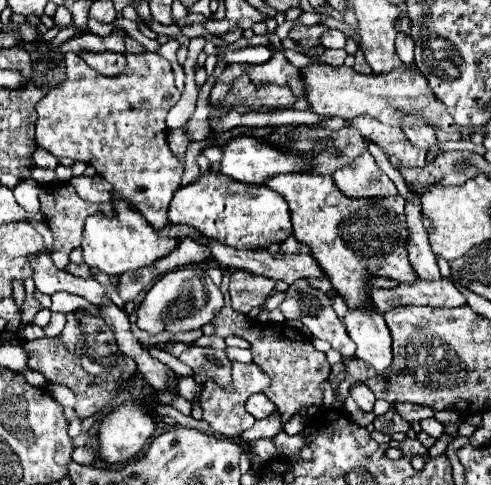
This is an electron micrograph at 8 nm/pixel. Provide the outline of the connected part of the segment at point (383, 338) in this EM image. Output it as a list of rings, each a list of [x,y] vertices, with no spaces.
[[[372,306],[348,310],[344,316],[346,330],[356,344],[356,358],[368,362],[378,374],[392,364],[392,338],[388,326]]]

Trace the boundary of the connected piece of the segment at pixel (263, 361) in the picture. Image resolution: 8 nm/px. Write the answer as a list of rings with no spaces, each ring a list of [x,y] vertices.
[[[226,294],[226,304],[216,314],[216,318],[208,322],[202,330],[204,334],[216,334],[216,336],[242,336],[252,344],[250,350],[252,350],[254,362],[272,376],[272,384],[264,394],[276,404],[282,416],[282,424],[286,424],[300,408],[322,406],[320,386],[322,382],[328,380],[328,374],[330,374],[330,364],[324,352],[318,352],[312,346],[312,342],[294,328],[280,326],[280,324],[252,324],[252,328],[246,328],[246,326],[248,326],[248,318],[232,310]]]

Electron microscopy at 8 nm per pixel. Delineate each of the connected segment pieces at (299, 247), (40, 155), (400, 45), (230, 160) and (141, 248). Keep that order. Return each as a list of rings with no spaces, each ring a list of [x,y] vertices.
[[[290,236],[288,240],[284,240],[284,242],[280,244],[280,252],[284,252],[284,254],[292,254],[292,252],[304,252],[304,254],[310,254],[310,256],[312,256],[312,248],[308,248],[306,244],[298,242],[294,236]]]
[[[36,148],[36,152],[32,154],[32,162],[36,164],[36,168],[46,168],[46,170],[56,170],[58,166],[58,160],[50,152],[44,152],[42,148]]]
[[[399,34],[396,39],[396,52],[403,63],[412,65],[414,62],[415,42],[411,36]]]
[[[234,136],[226,144],[222,144],[222,160],[220,160],[220,172],[238,180],[238,182],[248,182],[248,184],[264,184],[276,174],[286,174],[286,172],[298,172],[298,170],[310,170],[312,162],[308,158],[296,158],[288,156],[284,152],[276,152],[272,146],[254,140],[250,136]]]
[[[114,204],[116,216],[106,218],[104,214],[92,214],[86,220],[84,238],[82,238],[82,252],[84,262],[90,268],[96,268],[108,276],[122,276],[124,272],[152,266],[156,260],[168,256],[178,240],[172,238],[158,238],[154,228],[140,216],[140,212],[132,210],[130,204]]]

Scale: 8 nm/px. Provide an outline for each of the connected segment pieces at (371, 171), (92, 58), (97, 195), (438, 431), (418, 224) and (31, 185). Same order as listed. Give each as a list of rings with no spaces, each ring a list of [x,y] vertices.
[[[370,152],[362,154],[350,168],[342,168],[334,176],[336,186],[352,198],[394,196],[398,194],[394,182],[376,166]]]
[[[100,52],[100,54],[80,54],[88,66],[92,66],[96,72],[104,76],[118,76],[126,70],[126,56],[114,54],[114,52]]]
[[[72,176],[68,186],[86,202],[110,202],[112,186],[106,180],[100,180],[100,176]]]
[[[435,418],[422,420],[420,424],[422,430],[433,438],[436,438],[436,440],[438,440],[438,438],[442,436],[442,432],[444,432],[444,426],[442,426],[442,424],[440,424],[440,422],[438,422],[438,420],[436,420]]]
[[[414,194],[412,202],[406,204],[408,210],[408,230],[410,230],[410,240],[408,240],[408,256],[410,256],[410,264],[416,270],[418,278],[422,280],[440,280],[440,270],[436,264],[436,256],[430,248],[428,242],[428,234],[422,226],[422,218],[420,218],[420,198]]]
[[[24,178],[14,188],[13,194],[16,196],[18,204],[26,208],[26,212],[38,212],[40,210],[40,204],[38,204],[38,194],[40,191],[41,186],[34,178]]]

